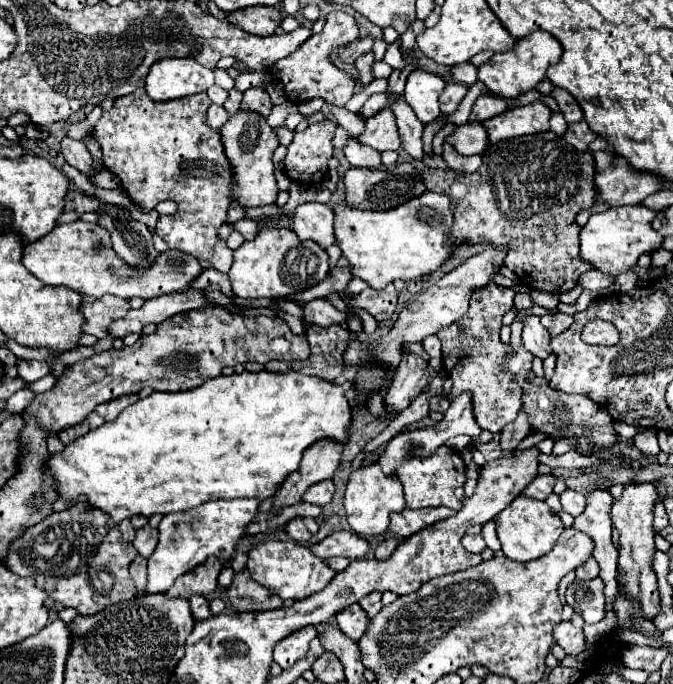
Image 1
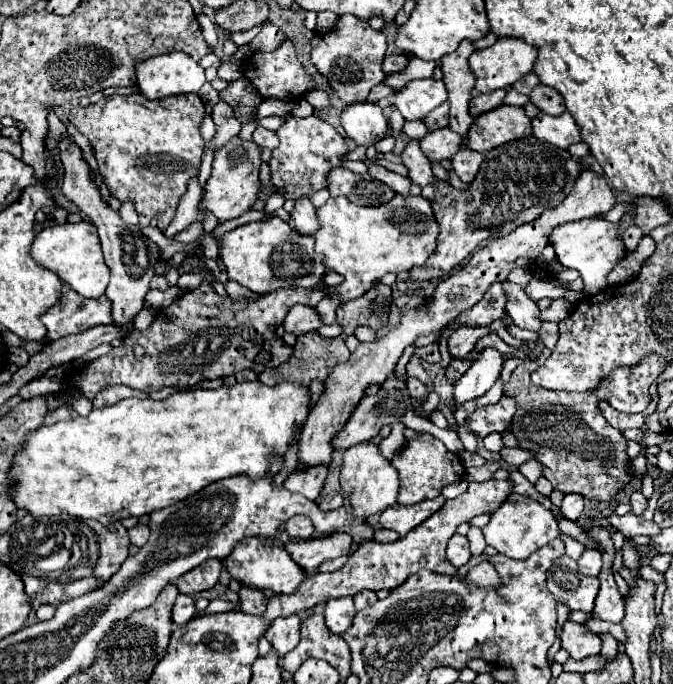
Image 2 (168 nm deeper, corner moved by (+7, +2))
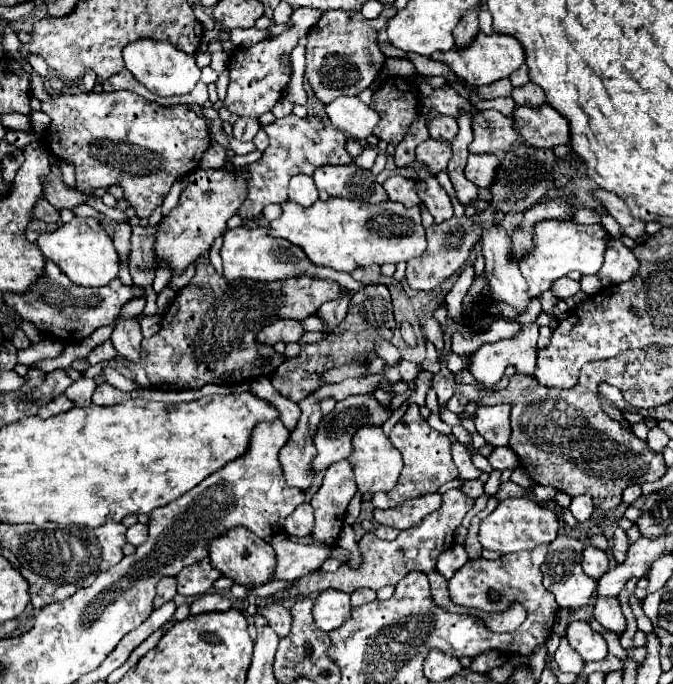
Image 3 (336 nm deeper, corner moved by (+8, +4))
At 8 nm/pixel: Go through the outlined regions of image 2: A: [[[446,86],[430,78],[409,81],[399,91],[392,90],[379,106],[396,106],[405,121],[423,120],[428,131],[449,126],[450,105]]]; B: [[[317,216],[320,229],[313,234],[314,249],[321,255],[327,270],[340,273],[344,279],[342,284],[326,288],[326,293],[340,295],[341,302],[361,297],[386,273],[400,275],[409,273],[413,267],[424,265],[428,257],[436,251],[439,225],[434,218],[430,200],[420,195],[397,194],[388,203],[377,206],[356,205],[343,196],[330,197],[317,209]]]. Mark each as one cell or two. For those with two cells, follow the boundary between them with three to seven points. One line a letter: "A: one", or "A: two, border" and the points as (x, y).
A: two, border (446, 101), (444, 100), (436, 106), (423, 120)
B: one

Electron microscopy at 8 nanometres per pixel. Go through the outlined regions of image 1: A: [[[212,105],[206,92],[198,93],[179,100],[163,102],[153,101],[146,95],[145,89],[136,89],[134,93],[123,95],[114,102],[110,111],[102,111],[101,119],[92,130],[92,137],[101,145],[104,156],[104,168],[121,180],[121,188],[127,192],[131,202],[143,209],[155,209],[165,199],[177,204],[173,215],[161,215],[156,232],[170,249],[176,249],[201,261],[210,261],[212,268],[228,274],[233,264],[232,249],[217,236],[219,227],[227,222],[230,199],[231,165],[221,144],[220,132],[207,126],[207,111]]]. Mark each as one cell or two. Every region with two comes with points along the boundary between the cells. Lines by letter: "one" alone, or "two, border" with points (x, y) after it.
A: one

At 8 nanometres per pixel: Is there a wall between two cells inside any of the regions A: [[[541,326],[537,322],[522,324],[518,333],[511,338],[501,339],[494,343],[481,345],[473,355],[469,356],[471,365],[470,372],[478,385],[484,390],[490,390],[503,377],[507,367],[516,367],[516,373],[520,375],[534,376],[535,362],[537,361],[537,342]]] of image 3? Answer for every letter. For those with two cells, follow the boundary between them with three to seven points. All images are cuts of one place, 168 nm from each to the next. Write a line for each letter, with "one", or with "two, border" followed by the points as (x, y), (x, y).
A: one

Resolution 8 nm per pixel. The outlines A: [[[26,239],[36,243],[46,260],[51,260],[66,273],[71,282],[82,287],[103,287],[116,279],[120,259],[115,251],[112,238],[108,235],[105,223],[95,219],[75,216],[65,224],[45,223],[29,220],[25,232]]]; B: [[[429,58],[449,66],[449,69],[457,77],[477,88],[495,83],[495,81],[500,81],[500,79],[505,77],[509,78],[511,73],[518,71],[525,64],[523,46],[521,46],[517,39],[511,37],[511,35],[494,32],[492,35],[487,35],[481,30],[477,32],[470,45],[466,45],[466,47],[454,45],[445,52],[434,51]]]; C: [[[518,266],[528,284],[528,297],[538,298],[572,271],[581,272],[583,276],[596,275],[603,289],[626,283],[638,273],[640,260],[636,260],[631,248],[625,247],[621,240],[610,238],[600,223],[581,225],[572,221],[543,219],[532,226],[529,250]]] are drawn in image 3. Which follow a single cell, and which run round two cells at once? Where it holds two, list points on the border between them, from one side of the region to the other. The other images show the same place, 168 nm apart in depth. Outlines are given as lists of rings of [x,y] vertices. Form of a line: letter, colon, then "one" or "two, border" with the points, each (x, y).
A: two, border (59, 225), (51, 232), (43, 232), (36, 239), (36, 242)
B: one
C: two, border (610, 238), (606, 243), (602, 263), (596, 274)

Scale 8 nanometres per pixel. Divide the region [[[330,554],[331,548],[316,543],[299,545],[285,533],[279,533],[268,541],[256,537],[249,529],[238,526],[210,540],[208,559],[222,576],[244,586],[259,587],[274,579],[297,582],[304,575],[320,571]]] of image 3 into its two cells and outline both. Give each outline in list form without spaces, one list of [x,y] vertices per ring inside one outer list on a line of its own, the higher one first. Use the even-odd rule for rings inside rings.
[[[243,526],[233,527],[223,535],[210,540],[208,559],[213,568],[218,569],[222,576],[233,579],[235,583],[244,586],[256,586],[273,582],[276,553],[268,540],[256,537],[252,531]]]
[[[279,533],[269,540],[276,553],[274,579],[297,582],[304,575],[320,571],[323,562],[331,554],[331,548],[316,543],[296,543],[285,533]]]

